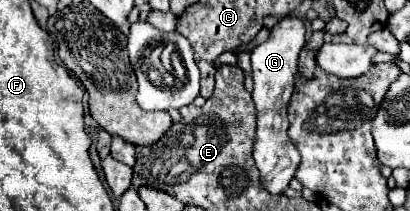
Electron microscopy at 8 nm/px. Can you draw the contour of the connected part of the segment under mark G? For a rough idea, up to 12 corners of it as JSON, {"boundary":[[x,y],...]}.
{"boundary":[[282,17],[252,51],[254,161],[272,195],[300,155],[290,95],[306,25]]}

